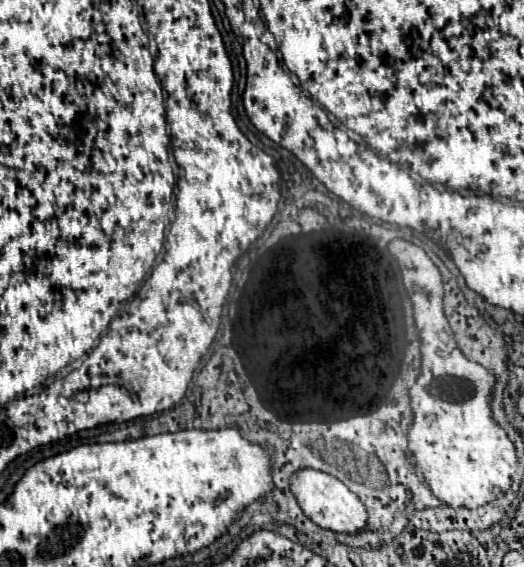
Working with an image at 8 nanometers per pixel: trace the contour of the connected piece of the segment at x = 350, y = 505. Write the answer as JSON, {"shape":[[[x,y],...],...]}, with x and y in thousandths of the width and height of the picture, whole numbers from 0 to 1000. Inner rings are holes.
{"shape":[[[571,827],[555,838],[555,869],[563,873],[578,905],[616,933],[643,940],[681,940],[700,922],[700,901],[693,887],[674,873],[643,841],[605,831],[605,827]]]}

